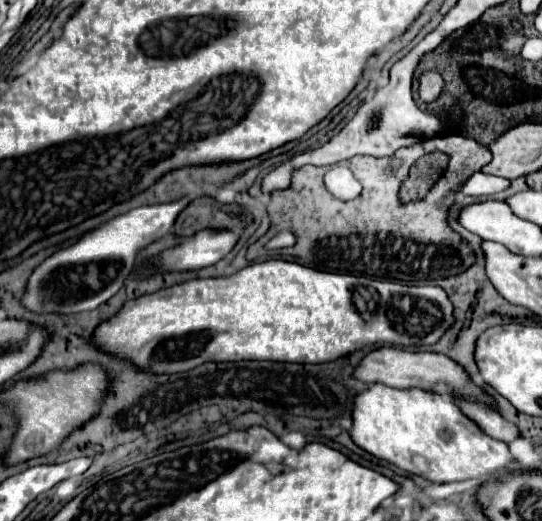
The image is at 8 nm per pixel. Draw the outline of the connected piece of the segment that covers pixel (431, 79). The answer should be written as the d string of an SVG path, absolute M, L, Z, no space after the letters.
M423 74L421 80L419 80L419 94L421 94L421 100L433 100L441 94L443 90L443 78L439 74Z

